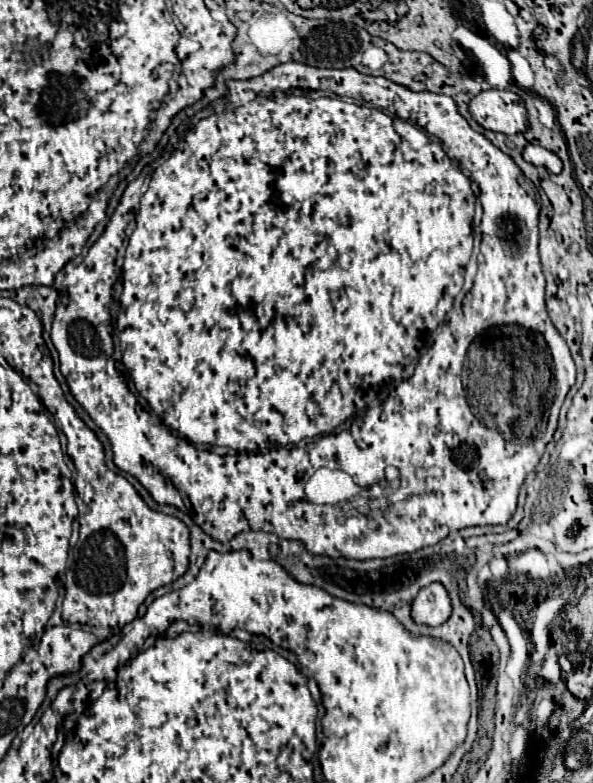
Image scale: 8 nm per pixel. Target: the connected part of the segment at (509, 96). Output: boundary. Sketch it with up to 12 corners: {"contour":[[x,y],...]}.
{"contour":[[487,90],[469,102],[485,130],[519,134],[527,128],[523,100]]}

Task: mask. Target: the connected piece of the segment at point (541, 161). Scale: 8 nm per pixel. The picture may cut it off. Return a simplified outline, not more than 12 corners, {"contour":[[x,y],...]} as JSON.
{"contour":[[525,146],[523,158],[545,166],[549,174],[561,172],[561,160],[541,146]]}

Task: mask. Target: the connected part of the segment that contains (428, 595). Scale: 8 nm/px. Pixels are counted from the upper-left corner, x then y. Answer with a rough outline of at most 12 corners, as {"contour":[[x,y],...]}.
{"contour":[[429,584],[413,600],[417,624],[439,626],[451,616],[441,584]]}

